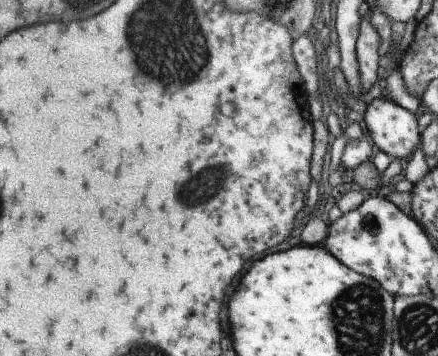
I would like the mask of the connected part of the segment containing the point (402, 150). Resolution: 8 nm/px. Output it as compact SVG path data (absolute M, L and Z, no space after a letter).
M378 97L367 104L360 121L381 151L392 159L400 158L406 162L415 149L421 148L418 116L394 101Z

